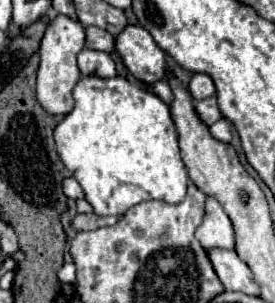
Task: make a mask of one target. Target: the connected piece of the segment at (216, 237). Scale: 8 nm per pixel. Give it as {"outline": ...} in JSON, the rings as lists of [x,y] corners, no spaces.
{"outline":[[[214,197],[206,199],[204,221],[196,229],[196,239],[204,249],[210,247],[234,249],[234,231],[230,217],[224,213],[222,205]]]}

